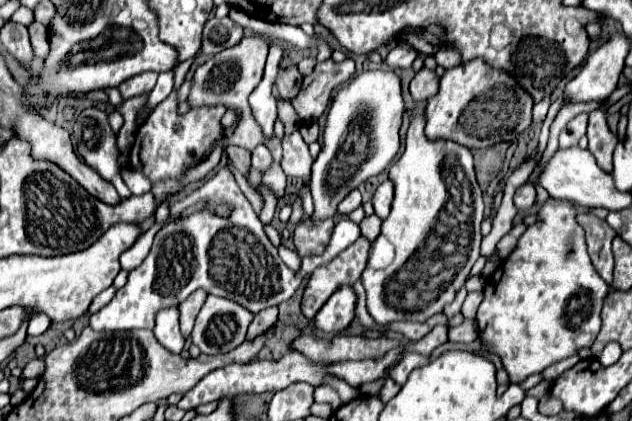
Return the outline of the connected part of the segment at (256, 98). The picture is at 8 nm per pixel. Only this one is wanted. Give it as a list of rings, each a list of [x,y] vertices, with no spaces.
[[[270,45],[270,55],[266,61],[266,71],[260,81],[260,85],[252,91],[250,95],[250,107],[252,113],[262,127],[262,133],[266,137],[274,135],[274,123],[276,123],[276,97],[272,93],[274,81],[278,73],[286,71],[287,68],[281,68],[278,63],[282,59],[282,47],[280,45]]]

